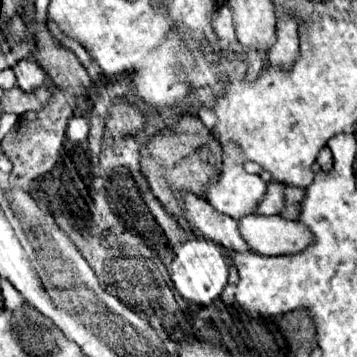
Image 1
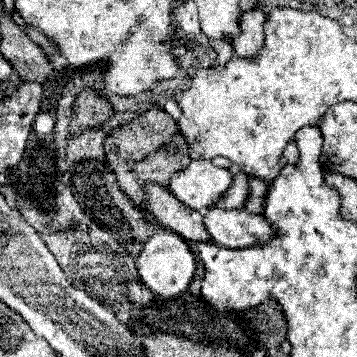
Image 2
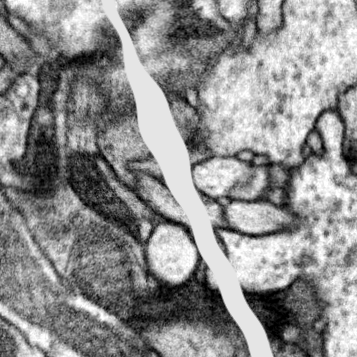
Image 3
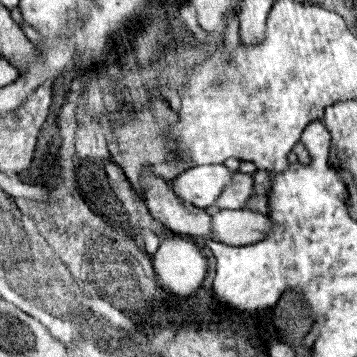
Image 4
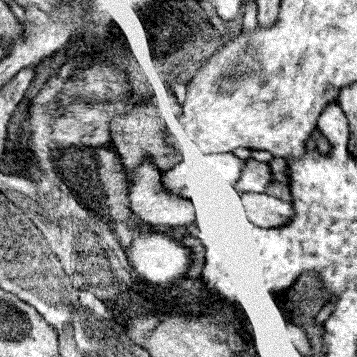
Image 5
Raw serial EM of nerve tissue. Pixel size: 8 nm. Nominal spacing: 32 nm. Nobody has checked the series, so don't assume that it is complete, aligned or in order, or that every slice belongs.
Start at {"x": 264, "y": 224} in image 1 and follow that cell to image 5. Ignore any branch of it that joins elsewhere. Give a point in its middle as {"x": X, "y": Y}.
{"x": 262, "y": 211}

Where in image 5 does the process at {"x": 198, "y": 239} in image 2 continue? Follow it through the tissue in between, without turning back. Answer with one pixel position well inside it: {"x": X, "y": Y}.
{"x": 147, "y": 200}

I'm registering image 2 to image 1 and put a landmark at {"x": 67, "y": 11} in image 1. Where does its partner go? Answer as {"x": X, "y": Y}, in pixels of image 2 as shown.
{"x": 33, "y": 5}

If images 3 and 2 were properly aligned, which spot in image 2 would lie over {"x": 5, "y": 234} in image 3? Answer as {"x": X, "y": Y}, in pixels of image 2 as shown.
{"x": 6, "y": 227}

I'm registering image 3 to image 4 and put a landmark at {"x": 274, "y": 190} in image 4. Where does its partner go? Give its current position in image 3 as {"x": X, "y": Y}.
{"x": 289, "y": 183}

